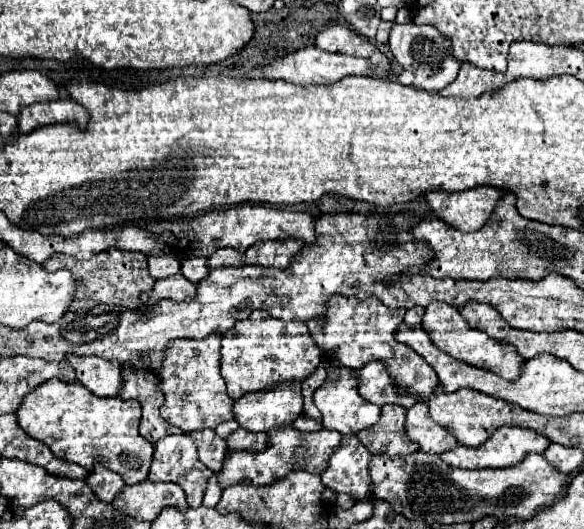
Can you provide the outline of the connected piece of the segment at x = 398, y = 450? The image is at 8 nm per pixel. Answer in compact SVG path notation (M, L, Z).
M383 405L379 421L357 433L359 441L373 453L373 455L387 455L389 459L409 457L417 451L413 443L409 443L405 435L405 413L407 409L401 405Z

